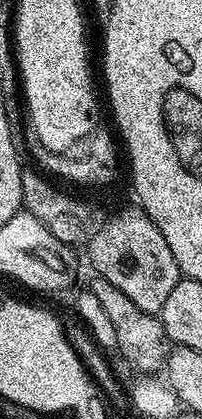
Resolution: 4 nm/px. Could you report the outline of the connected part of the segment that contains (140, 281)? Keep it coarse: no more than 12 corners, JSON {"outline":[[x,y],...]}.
{"outline":[[135,205],[107,215],[85,251],[98,278],[159,314],[181,277]]}

